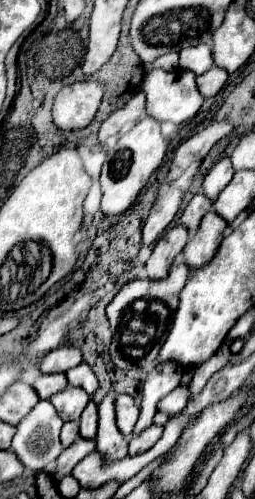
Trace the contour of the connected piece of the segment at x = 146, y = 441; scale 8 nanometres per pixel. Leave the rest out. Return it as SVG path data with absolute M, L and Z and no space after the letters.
M149 426L145 428L139 436L131 438L131 444L129 444L129 454L131 456L137 456L137 454L143 454L147 452L159 438L161 438L161 432L163 432L163 426Z

